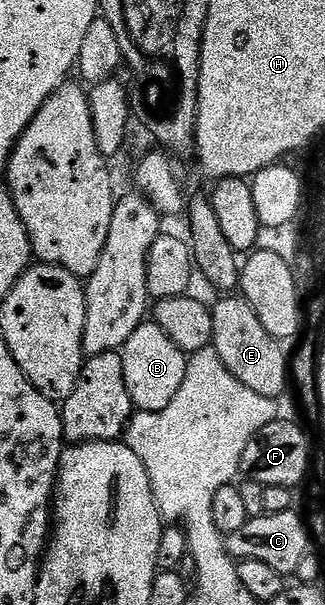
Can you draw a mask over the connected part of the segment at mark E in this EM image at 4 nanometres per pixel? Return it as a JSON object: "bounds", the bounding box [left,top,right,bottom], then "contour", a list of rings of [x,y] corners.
{"bounds":[211,293,289,400],"contour":[[[235,293],[220,299],[223,300],[211,307],[211,342],[217,357],[221,357],[225,369],[229,369],[229,373],[233,373],[233,377],[237,377],[241,385],[253,389],[253,393],[261,397],[278,400],[279,394],[289,387],[289,355],[283,352],[286,351],[284,344],[274,339],[265,329],[265,325],[261,325],[257,313],[253,313],[253,305],[249,305],[247,299]]]}

